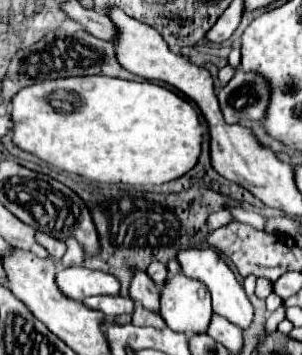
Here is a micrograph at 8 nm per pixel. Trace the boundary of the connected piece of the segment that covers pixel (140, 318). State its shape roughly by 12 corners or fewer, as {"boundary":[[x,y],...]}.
{"boundary":[[135,305],[133,325],[167,327],[159,313]]}

